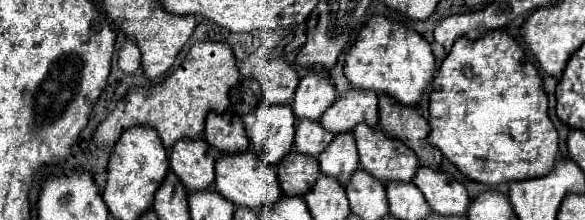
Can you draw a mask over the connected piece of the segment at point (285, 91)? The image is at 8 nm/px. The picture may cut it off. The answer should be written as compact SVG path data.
M259 53L249 55L239 65L243 77L255 77L261 83L263 97L275 105L291 105L293 93L299 85L295 67L283 57L261 57Z

